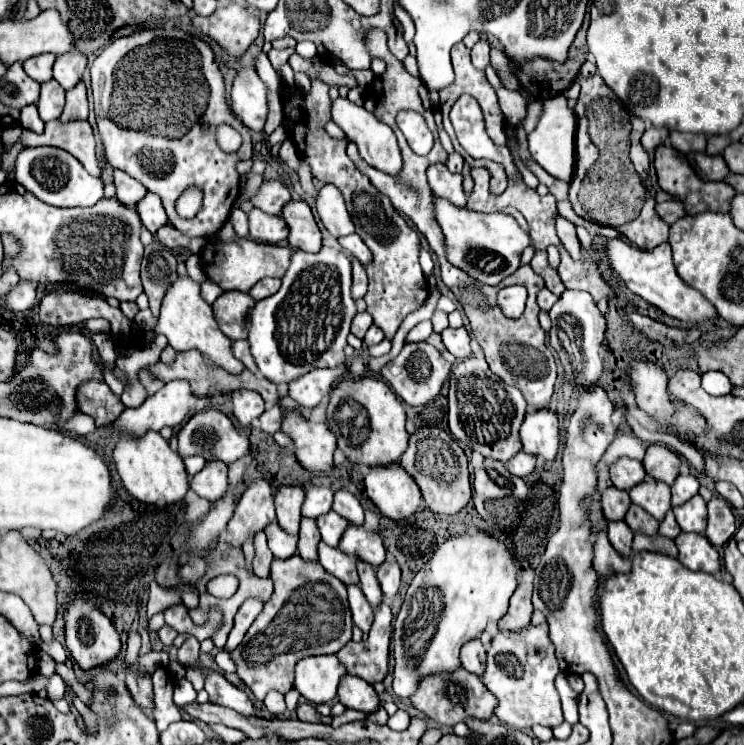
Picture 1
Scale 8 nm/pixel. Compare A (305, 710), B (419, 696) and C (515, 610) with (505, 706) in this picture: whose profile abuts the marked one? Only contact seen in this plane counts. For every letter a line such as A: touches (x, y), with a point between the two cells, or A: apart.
A: apart
B: touches (491, 693)
C: touches (514, 629)

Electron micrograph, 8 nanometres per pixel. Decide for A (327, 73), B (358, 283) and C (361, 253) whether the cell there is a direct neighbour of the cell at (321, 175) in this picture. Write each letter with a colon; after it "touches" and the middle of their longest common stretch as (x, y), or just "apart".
A: touches (321, 80)
B: touches (367, 281)
C: touches (367, 247)

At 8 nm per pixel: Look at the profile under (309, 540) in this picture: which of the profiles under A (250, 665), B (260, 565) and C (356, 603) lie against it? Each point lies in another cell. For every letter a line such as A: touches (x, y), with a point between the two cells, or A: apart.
A: touches (305, 559)
B: apart
C: apart

